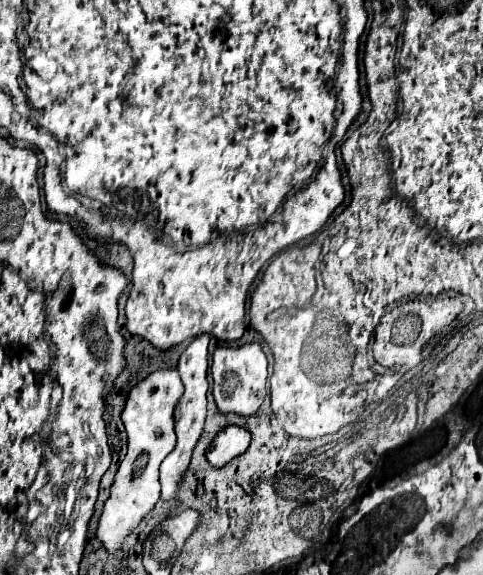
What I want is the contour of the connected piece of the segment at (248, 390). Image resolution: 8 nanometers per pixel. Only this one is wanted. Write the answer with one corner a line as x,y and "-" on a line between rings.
246,343
242,347
218,347
212,353
212,395
216,401
216,407
222,415
236,413
250,417
254,415
264,397
266,397
266,377
268,377
268,361
258,343

